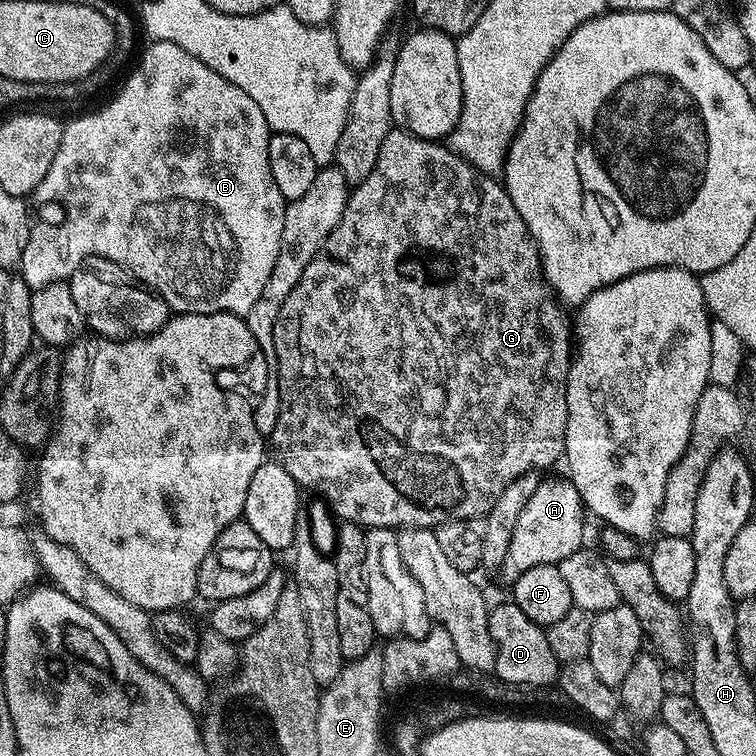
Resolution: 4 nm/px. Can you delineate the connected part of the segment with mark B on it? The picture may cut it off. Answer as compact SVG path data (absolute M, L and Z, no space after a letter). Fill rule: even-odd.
M161 40L147 46L149 48L141 54L136 69L125 78L124 85L117 90L116 97L109 104L102 105L97 112L88 112L85 116L64 124L62 146L58 146L58 154L54 154L54 162L50 162L50 170L46 170L46 178L42 178L34 193L40 204L61 204L64 218L58 224L37 223L27 233L20 249L18 274L28 283L29 288L45 288L47 284L67 281L72 271L80 267L88 257L100 256L120 265L145 288L157 292L173 313L229 312L235 316L247 317L250 306L254 306L254 302L258 302L258 294L262 294L262 286L266 286L266 278L270 278L270 270L274 270L274 262L278 262L286 207L285 198L275 185L268 161L270 129L266 114L258 110L258 102L254 102L250 94L238 90L234 82L226 82L226 78L210 70L206 62L198 62L194 54L186 54L182 46Z

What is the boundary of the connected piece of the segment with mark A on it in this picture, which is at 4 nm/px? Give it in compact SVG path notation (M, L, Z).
M563 475L541 479L538 490L530 494L530 502L522 506L518 522L514 525L514 538L506 550L498 575L505 582L517 580L530 566L559 565L562 558L570 558L585 543L584 516L586 509L572 481Z

